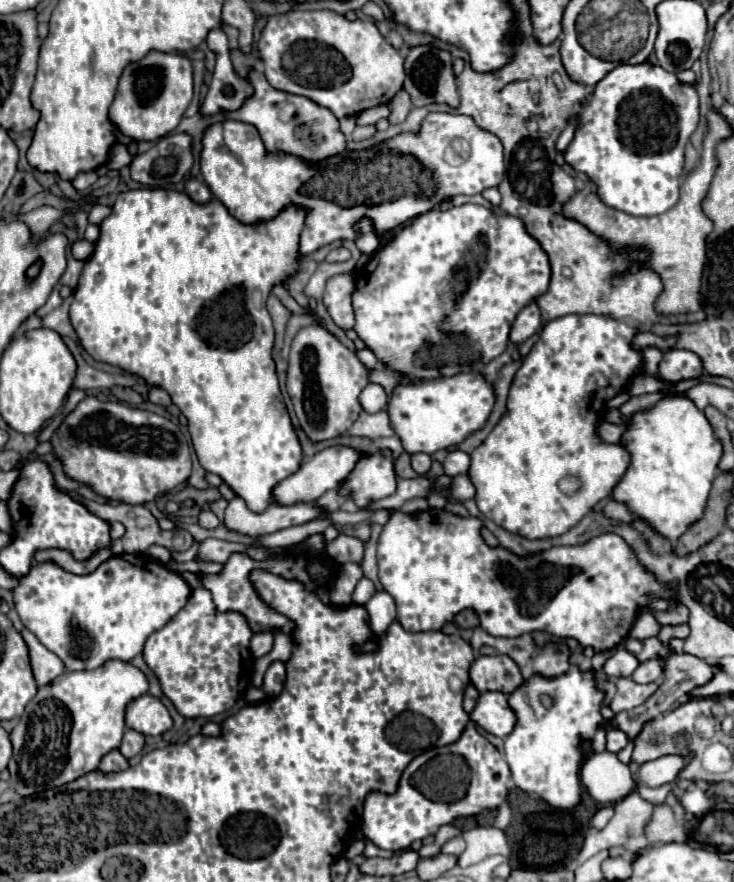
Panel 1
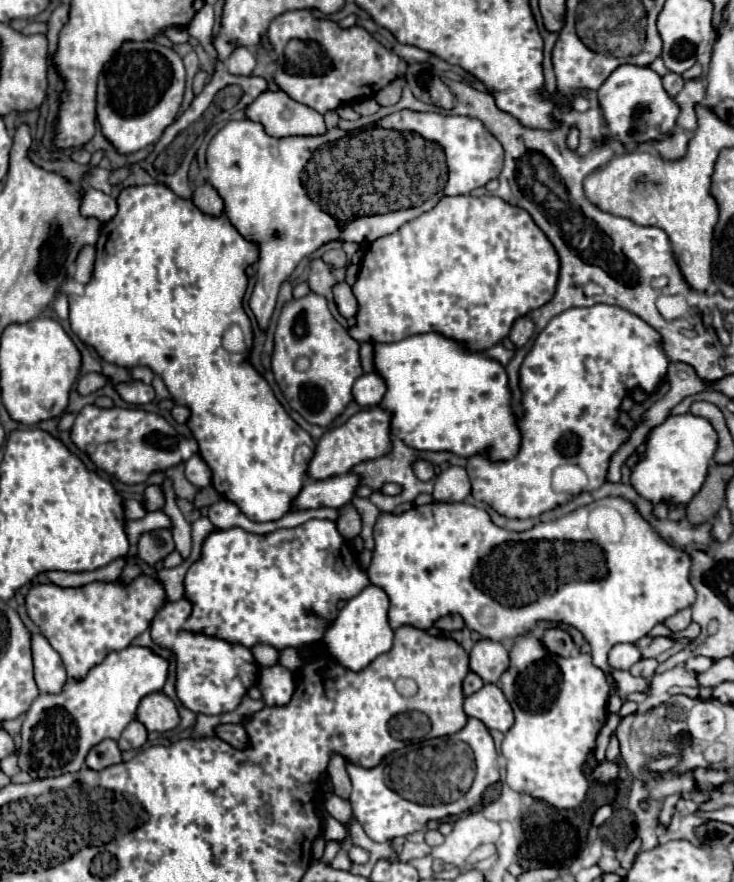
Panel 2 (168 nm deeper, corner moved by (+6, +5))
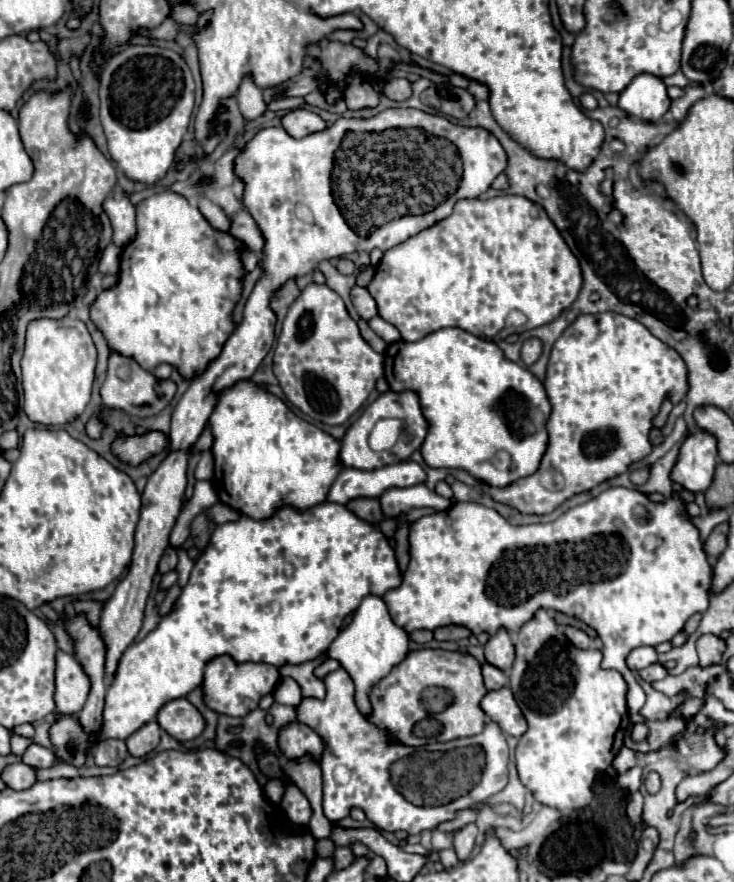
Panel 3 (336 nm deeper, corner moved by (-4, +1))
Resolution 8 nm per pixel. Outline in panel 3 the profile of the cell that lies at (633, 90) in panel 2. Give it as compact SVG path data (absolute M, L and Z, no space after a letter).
M642 73L622 93L618 107L642 121L658 121L670 107L662 79Z

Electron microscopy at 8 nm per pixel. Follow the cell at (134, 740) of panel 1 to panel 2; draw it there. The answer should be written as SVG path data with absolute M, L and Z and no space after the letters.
M130 721L128 727L122 731L120 739L118 739L118 747L120 751L128 751L128 749L138 749L146 743L146 727L140 721Z

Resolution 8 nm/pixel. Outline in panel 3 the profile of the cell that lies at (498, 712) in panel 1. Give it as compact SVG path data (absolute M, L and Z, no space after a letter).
M510 687L488 691L486 697L482 699L482 709L508 735L522 737L528 729L528 723L522 715L518 703L514 701L514 695L512 695Z

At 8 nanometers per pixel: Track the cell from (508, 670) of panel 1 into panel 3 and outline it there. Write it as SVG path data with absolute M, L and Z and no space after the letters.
M504 627L498 629L498 633L488 639L488 643L484 645L484 655L486 655L486 661L492 663L494 667L506 673L510 671L514 663L514 643L510 633Z

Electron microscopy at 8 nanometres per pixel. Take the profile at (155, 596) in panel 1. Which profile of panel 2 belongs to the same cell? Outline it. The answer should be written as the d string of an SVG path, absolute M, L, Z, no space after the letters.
M140 575L132 579L128 587L120 587L120 579L116 583L88 583L88 587L60 587L54 583L32 583L24 605L28 617L38 625L40 633L48 639L48 643L60 653L68 677L82 679L86 677L90 667L100 663L110 651L126 649L132 643L132 639L144 633L150 627L154 615L166 603L168 603L168 595L164 585L150 575Z

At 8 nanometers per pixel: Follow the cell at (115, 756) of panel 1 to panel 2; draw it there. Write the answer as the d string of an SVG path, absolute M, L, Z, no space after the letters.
M104 739L96 747L92 747L88 757L86 757L86 765L90 769L96 769L96 771L106 769L110 765L116 765L120 761L122 761L122 755L120 755L120 749L118 749L114 739Z

